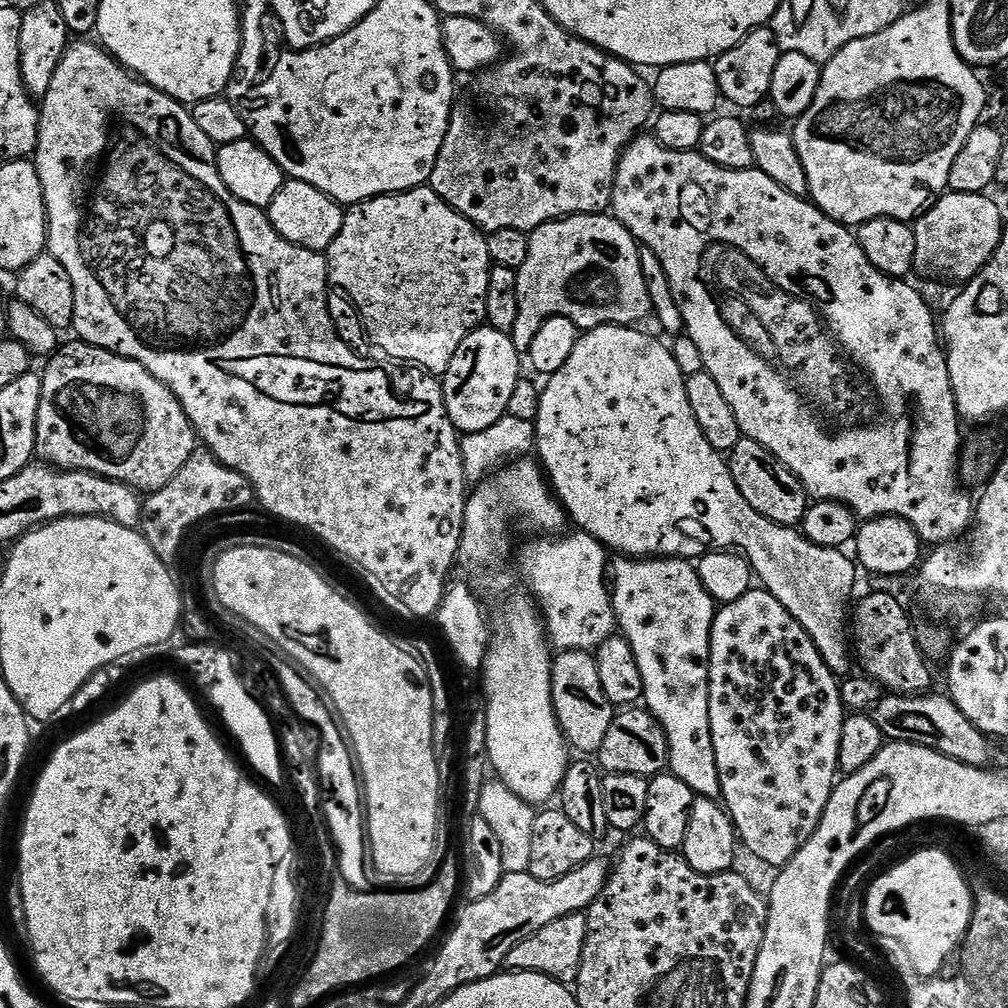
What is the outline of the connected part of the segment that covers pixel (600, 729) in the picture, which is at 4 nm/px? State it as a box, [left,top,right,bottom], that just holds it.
[552,650,614,754]

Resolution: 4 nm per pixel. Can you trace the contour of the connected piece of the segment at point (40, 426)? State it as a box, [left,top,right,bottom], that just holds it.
[36,343,198,494]

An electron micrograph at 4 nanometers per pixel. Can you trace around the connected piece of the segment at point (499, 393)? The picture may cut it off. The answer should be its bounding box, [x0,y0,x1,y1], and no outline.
[442,326,522,433]

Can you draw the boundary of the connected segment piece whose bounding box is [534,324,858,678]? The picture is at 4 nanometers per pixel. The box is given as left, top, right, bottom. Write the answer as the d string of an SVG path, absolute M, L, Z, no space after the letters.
M607 324L606 326L598 326L597 328L589 328L581 335L580 341L574 346L574 354L570 354L570 358L566 358L566 366L562 366L562 370L558 370L554 375L547 377L546 383L543 385L540 394L540 405L538 406L538 414L535 418L536 426L536 438L534 441L534 452L538 457L538 463L556 497L560 501L561 508L564 509L567 519L572 520L576 523L575 527L581 532L590 534L598 543L604 545L605 549L611 550L613 553L619 554L624 558L679 558L681 560L691 560L693 562L699 561L701 556L705 556L708 552L723 552L725 550L736 549L739 550L746 557L749 564L752 565L752 571L755 579L760 580L762 583L763 591L769 592L774 598L778 598L778 602L782 602L782 606L786 606L786 610L790 610L790 614L799 622L802 626L802 630L806 630L806 634L810 634L810 638L814 642L814 646L818 650L818 654L822 654L822 658L826 662L826 666L832 672L835 672L837 677L844 678L849 675L848 671L848 658L850 662L850 632L846 627L846 621L850 616L850 602L848 599L852 596L852 587L856 584L856 572L858 573L858 564L855 559L847 551L838 548L823 548L822 546L814 545L807 537L804 536L803 532L797 530L795 527L787 524L775 524L770 522L770 518L766 518L762 514L758 514L754 510L754 506L750 506L750 502L746 502L746 498L742 498L742 492L738 490L738 486L734 482L732 472L728 469L727 459L721 453L714 450L714 446L710 446L710 442L706 442L706 438L702 434L702 428L698 426L698 420L694 418L694 412L690 410L690 402L686 399L686 386L684 385L685 377L682 374L682 370L678 370L678 362L674 362L672 357L672 349L667 343L659 344L652 336L647 336L644 332L639 332L641 329L636 326L625 326L622 324Z

